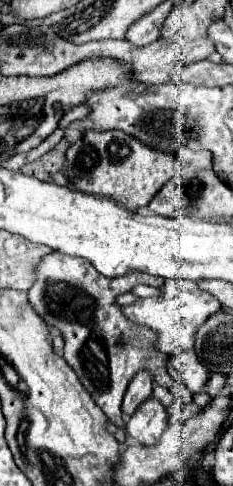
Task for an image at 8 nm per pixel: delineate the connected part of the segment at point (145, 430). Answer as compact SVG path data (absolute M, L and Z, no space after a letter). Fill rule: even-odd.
M156 398L144 400L126 422L126 434L144 446L156 444L166 428L168 408L164 408Z

